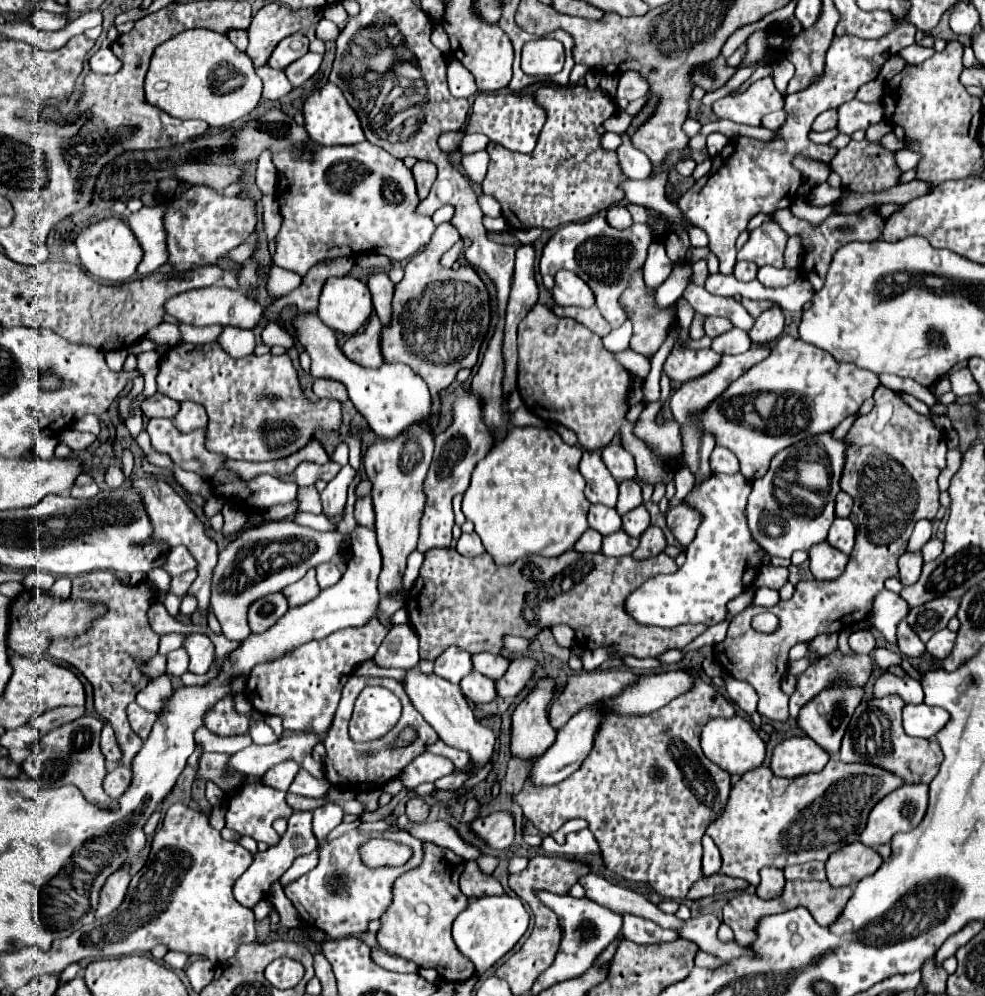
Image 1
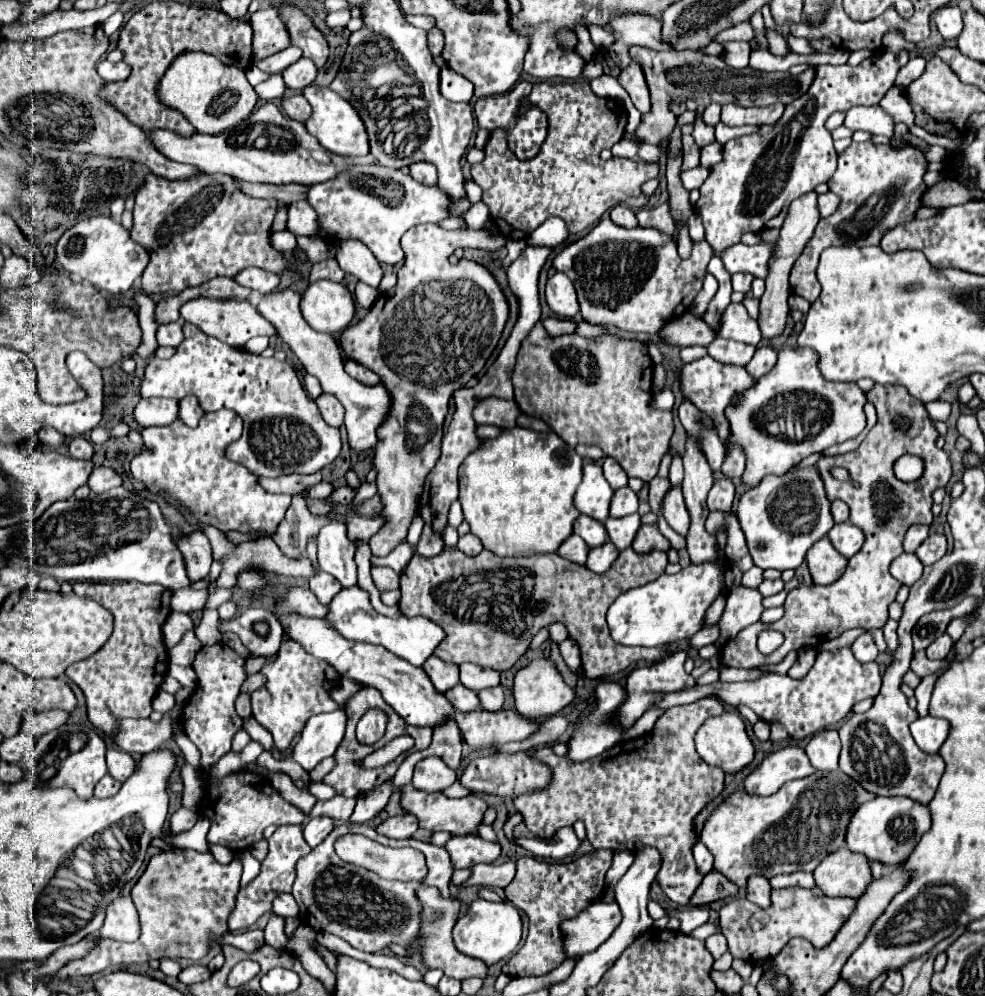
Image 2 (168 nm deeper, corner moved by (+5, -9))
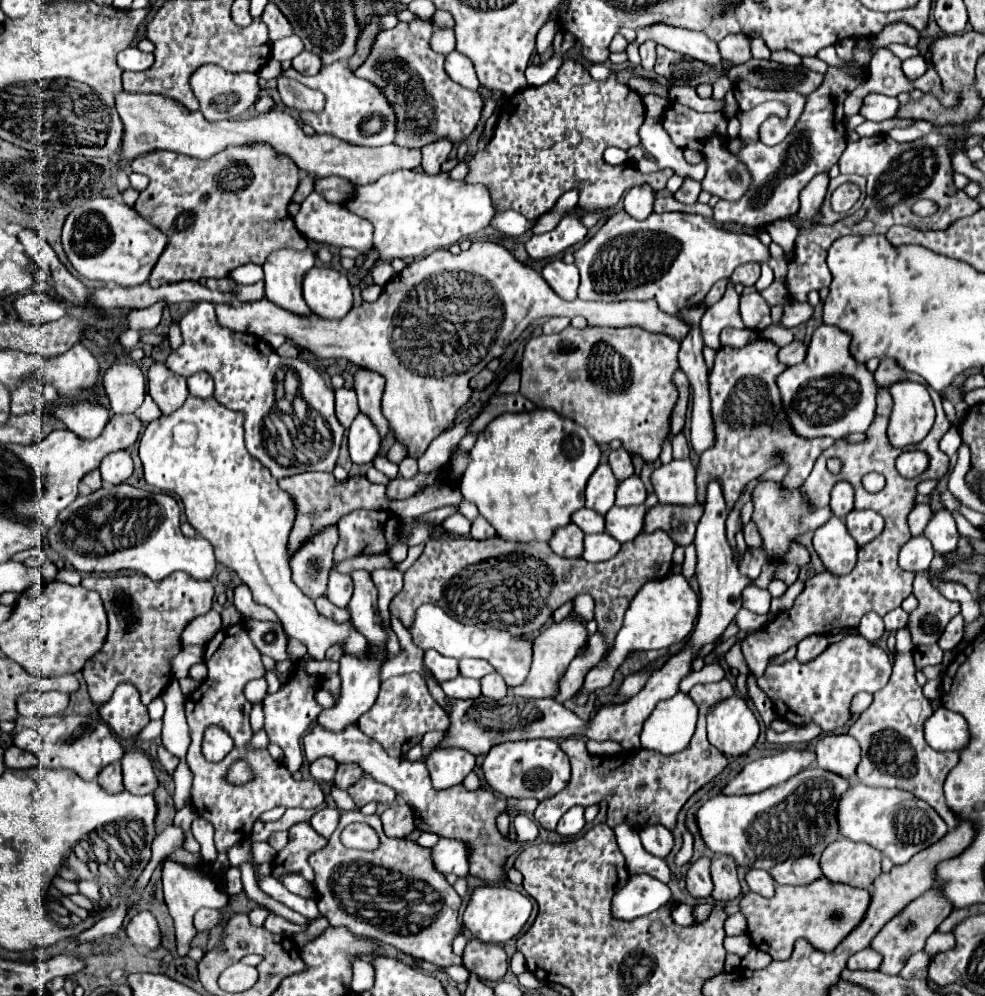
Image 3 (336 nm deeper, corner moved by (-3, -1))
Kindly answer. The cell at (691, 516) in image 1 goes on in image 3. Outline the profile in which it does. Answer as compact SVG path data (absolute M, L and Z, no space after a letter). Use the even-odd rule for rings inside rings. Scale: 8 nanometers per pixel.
M688 458L672 460L652 472L652 486L662 504L696 504L696 468Z

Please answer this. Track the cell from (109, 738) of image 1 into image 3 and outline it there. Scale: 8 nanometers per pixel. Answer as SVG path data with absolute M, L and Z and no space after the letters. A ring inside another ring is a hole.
M142 752L124 754L122 772L124 772L124 788L132 794L148 794L158 788L152 764Z

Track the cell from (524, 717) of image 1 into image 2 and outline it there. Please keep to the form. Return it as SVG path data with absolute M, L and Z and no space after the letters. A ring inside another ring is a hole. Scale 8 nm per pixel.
M542 658L518 670L514 700L520 716L552 716L574 700L574 690L564 684L556 666Z

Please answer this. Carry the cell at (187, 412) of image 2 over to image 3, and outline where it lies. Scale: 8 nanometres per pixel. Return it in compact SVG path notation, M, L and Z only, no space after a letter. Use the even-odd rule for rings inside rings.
M196 372L188 378L188 390L192 396L210 398L214 394L214 380L208 376L208 372Z

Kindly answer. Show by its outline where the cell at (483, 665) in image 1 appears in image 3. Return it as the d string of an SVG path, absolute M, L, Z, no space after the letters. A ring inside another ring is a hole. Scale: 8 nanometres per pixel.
M460 660L460 674L466 678L480 680L492 672L494 672L494 668L486 660Z

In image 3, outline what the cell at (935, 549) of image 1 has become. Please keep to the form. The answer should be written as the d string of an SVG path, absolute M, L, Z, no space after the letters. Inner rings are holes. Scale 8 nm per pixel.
M936 510L934 516L930 518L924 536L932 542L934 550L938 554L946 554L952 552L958 546L958 530L956 530L956 522L952 518L952 514L948 510Z

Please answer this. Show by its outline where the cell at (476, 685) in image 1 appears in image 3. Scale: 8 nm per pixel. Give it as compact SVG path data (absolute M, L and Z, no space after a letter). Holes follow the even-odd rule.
M458 676L454 680L448 680L444 684L440 684L442 690L446 692L446 696L450 698L480 698L482 692L480 692L480 682L478 680L472 680L472 678L464 678L464 676Z

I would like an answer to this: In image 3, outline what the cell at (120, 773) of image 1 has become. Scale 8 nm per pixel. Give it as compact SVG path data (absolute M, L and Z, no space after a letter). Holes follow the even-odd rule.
M112 762L106 768L102 768L100 774L96 776L96 780L110 794L122 792L124 784L122 784L122 766L120 766L120 762Z

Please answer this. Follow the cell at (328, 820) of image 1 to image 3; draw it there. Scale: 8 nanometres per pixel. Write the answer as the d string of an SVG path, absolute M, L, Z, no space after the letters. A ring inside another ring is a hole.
M322 808L310 818L310 826L324 838L330 838L338 826L338 818L340 818L340 812L336 808Z

